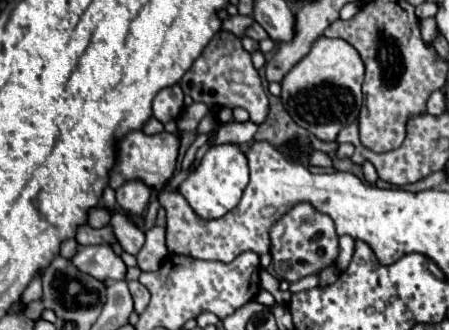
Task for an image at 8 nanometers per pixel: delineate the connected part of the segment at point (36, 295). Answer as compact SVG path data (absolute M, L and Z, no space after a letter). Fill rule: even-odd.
M39 274L34 277L33 281L31 281L23 292L21 297L21 305L25 307L27 303L40 299L42 297L42 293L41 274Z

